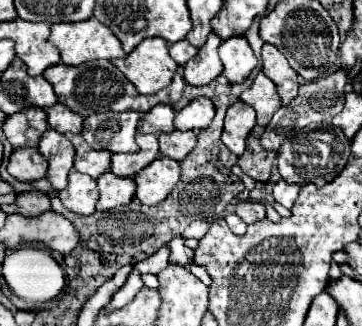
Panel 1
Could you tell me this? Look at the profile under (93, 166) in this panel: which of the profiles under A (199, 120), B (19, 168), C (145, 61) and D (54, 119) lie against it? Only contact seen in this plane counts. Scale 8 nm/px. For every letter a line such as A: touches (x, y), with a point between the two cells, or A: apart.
A: apart
B: apart
C: apart
D: touches (73, 132)

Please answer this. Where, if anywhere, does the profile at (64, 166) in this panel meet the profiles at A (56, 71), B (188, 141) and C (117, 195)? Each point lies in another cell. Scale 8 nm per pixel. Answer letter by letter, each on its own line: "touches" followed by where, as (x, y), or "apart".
A: apart
B: apart
C: apart

